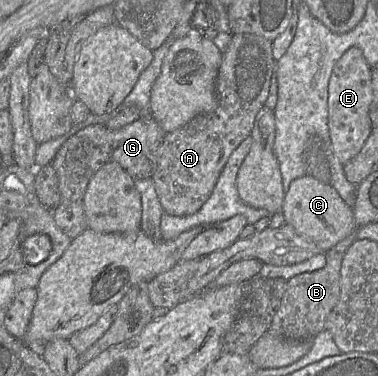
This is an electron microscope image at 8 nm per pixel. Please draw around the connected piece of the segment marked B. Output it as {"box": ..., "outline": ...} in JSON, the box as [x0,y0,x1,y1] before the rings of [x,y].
{"box":[269,230,356,340],"outline":[[[356,230],[338,242],[325,253],[324,268],[312,272],[304,272],[287,280],[287,288],[282,297],[280,307],[275,313],[269,333],[292,340],[313,339],[325,329],[325,321],[340,298],[340,275],[342,259],[356,240]]]}

